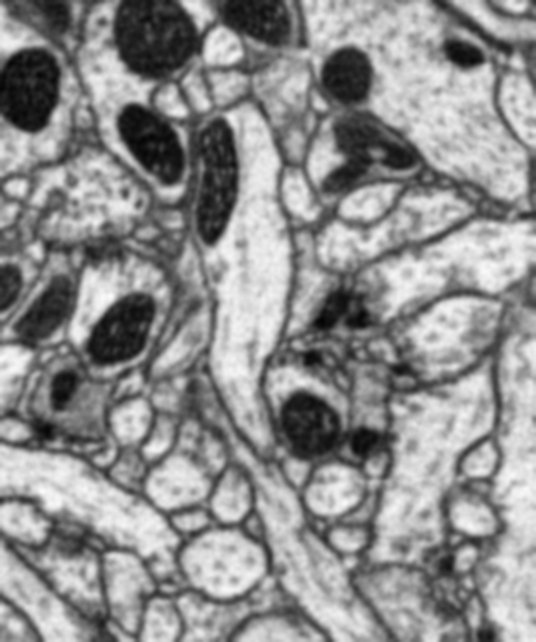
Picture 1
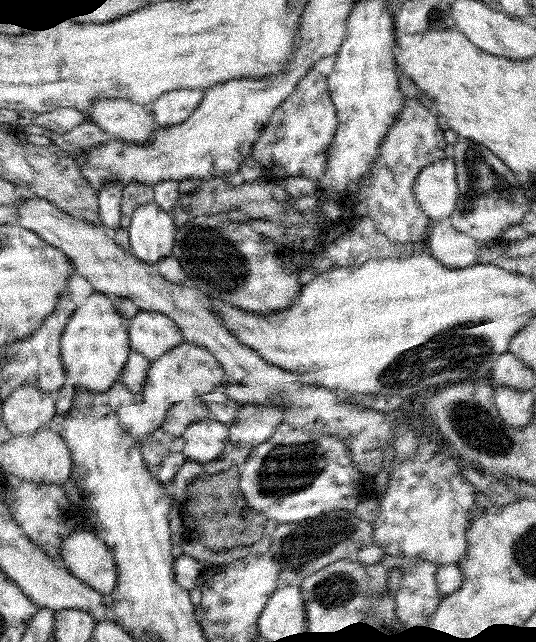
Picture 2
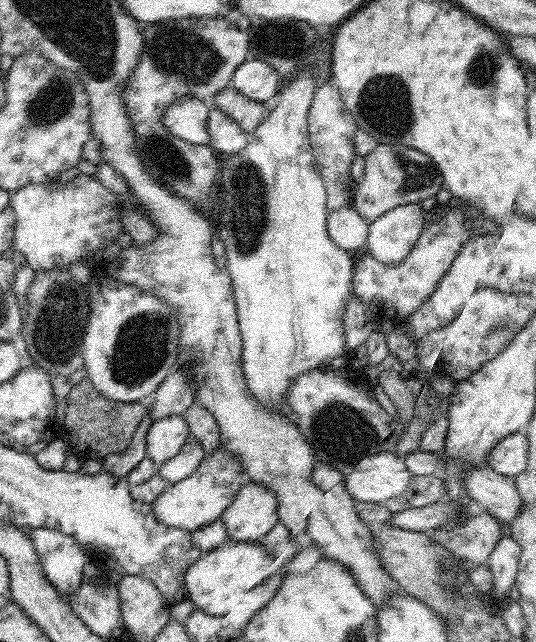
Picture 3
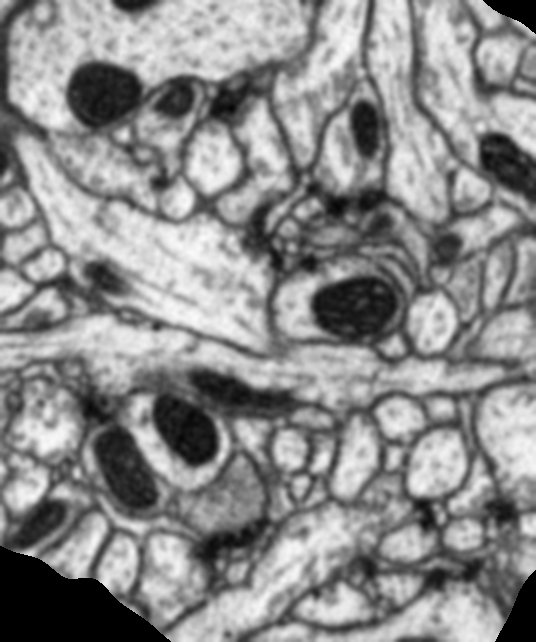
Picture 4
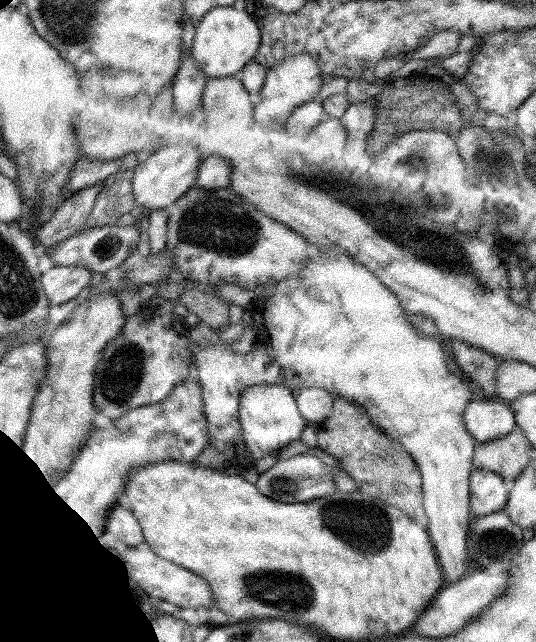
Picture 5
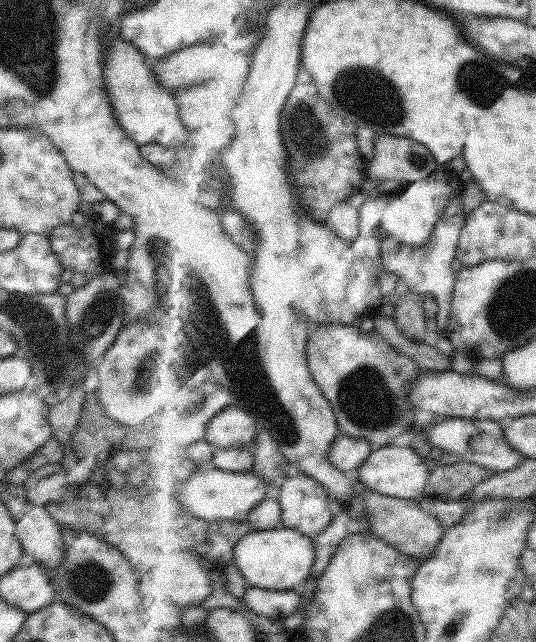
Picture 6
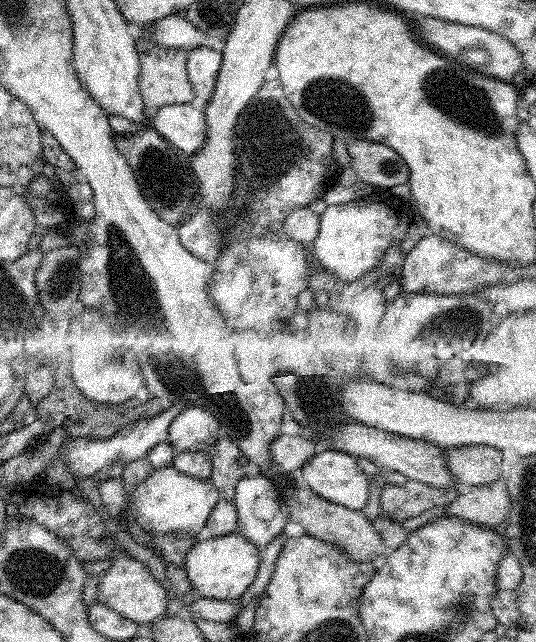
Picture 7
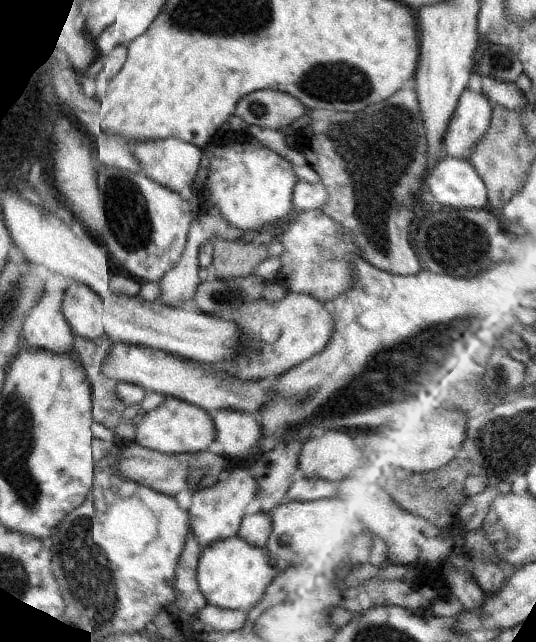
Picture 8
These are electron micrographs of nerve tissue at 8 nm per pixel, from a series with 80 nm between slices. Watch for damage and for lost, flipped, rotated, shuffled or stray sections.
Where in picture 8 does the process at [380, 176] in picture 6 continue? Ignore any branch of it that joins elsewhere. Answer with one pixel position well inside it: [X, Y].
[272, 110]

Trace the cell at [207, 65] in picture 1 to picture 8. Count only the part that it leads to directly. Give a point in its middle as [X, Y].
[473, 116]

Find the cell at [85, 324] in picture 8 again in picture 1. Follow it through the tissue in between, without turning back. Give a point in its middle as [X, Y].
[478, 463]

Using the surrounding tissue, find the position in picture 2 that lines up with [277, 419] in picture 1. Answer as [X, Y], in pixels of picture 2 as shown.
[219, 287]

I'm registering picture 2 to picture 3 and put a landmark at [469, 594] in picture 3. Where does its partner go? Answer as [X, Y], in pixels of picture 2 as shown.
[29, 150]

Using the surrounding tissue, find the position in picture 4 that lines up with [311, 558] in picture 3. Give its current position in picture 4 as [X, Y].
[478, 411]

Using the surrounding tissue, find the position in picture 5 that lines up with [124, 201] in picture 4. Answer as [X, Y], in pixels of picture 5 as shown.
[375, 433]

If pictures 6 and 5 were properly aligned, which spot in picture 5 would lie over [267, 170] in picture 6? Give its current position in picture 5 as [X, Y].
[409, 403]

